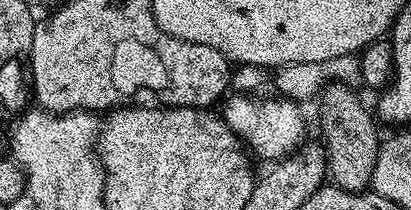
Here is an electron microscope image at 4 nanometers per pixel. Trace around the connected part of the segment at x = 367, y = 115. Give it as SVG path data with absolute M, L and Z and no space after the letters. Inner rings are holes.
M330 82L320 91L320 130L324 133L322 143L327 154L327 173L331 181L343 190L364 192L372 185L372 173L382 138L376 135L377 119L373 111L364 107L363 100L352 89L346 82Z

